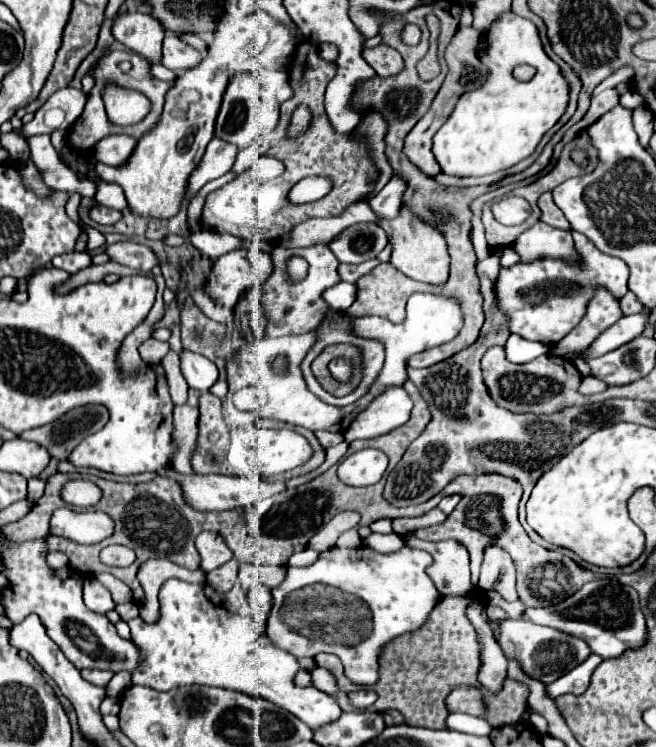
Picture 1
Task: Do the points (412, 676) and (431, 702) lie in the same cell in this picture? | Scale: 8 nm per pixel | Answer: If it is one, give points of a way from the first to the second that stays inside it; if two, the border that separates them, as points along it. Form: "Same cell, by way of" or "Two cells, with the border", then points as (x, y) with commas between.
Same cell, by way of (415, 693)

